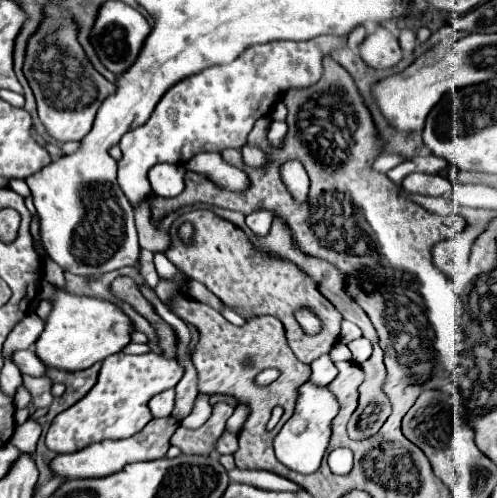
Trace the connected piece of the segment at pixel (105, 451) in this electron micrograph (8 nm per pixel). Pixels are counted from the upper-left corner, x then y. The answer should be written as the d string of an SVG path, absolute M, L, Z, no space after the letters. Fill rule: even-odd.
M175 417L167 419L151 419L145 429L141 429L137 435L129 439L119 439L119 441L99 441L93 443L91 447L85 447L83 451L69 453L69 455L57 455L51 461L51 471L55 477L63 477L65 481L69 479L99 479L99 477L109 477L117 471L121 471L127 463L135 461L153 461L165 457L169 449L169 439L179 427L179 421Z

